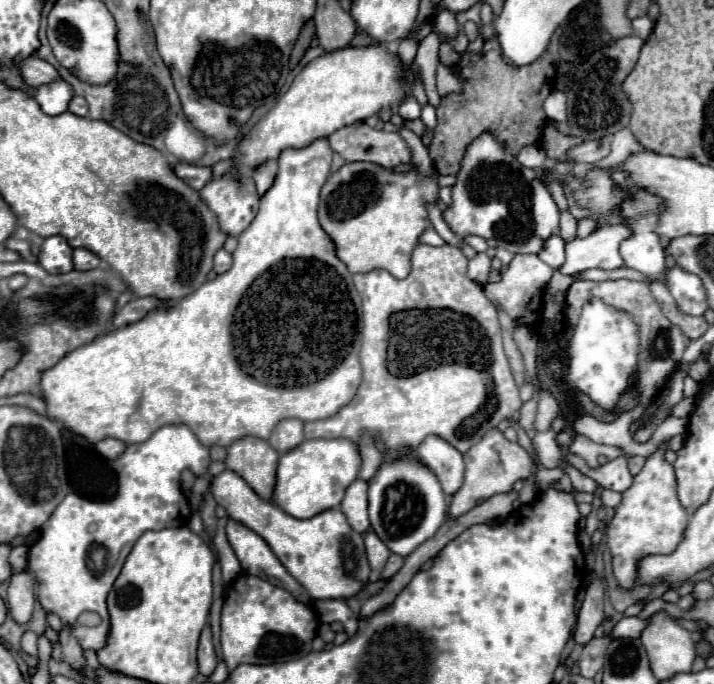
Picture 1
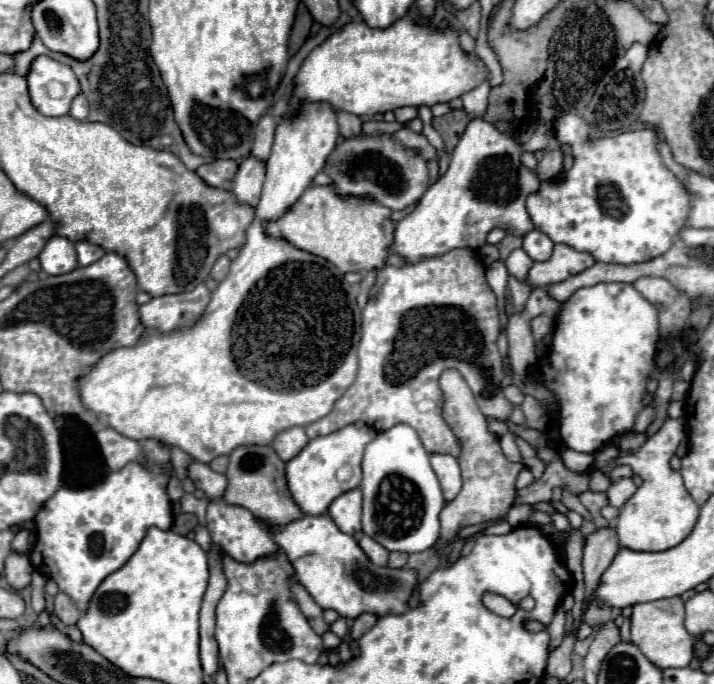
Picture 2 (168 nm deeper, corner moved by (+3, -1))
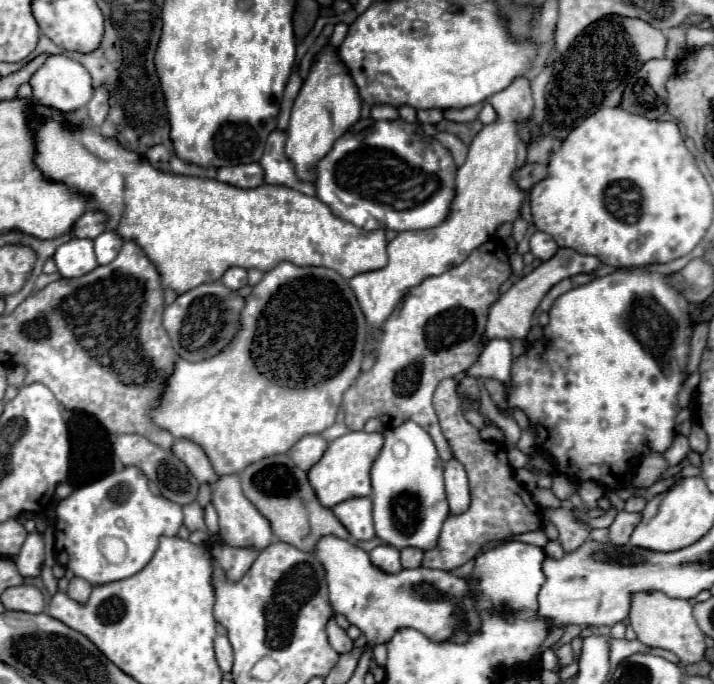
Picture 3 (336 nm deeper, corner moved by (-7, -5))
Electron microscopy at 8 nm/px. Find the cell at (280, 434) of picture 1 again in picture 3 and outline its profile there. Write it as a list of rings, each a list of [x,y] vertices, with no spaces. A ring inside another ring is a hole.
[[[308,435],[308,437],[302,437],[292,449],[290,449],[290,457],[292,461],[296,461],[296,465],[304,471],[308,471],[314,463],[320,461],[320,457],[324,455],[328,443],[320,437],[320,435]]]

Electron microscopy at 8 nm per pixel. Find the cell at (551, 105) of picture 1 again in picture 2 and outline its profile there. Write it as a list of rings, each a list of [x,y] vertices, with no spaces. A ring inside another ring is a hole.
[[[564,113],[556,119],[554,123],[554,137],[556,141],[562,141],[562,143],[568,143],[572,147],[572,155],[574,155],[574,165],[572,169],[558,177],[556,181],[550,181],[550,183],[542,183],[540,191],[530,195],[528,197],[528,213],[532,217],[532,223],[538,231],[546,233],[554,243],[566,243],[578,251],[588,251],[594,255],[596,261],[604,261],[604,263],[624,263],[624,265],[630,265],[630,263],[644,263],[644,261],[650,261],[658,255],[662,255],[672,243],[674,243],[674,237],[678,235],[680,229],[686,227],[686,213],[690,209],[690,199],[688,199],[688,193],[684,189],[684,185],[676,179],[676,175],[672,171],[668,171],[664,165],[662,165],[662,159],[658,155],[658,149],[656,149],[656,133],[652,129],[644,129],[644,131],[630,131],[630,133],[622,133],[618,137],[606,137],[606,139],[588,139],[588,125],[586,121],[582,121],[580,115],[576,113]]]

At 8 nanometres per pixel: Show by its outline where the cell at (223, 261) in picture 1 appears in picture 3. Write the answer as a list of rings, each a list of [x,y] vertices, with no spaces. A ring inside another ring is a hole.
[[[230,267],[224,275],[222,275],[222,279],[220,279],[228,289],[240,289],[240,287],[244,287],[244,285],[248,285],[248,273],[246,273],[246,269],[242,269],[242,267]]]

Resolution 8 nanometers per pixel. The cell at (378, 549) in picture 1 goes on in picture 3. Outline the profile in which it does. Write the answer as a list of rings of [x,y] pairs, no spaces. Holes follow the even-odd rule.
[[[380,545],[380,547],[372,549],[370,551],[370,561],[378,569],[382,569],[384,573],[400,573],[402,571],[400,551],[396,547],[390,547],[390,545]]]

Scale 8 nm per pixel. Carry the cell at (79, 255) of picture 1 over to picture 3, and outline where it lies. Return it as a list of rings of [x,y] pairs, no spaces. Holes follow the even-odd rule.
[[[106,229],[100,237],[94,239],[94,249],[96,249],[96,259],[100,265],[108,265],[120,251],[120,247],[124,245],[124,239],[112,231],[112,229]]]

